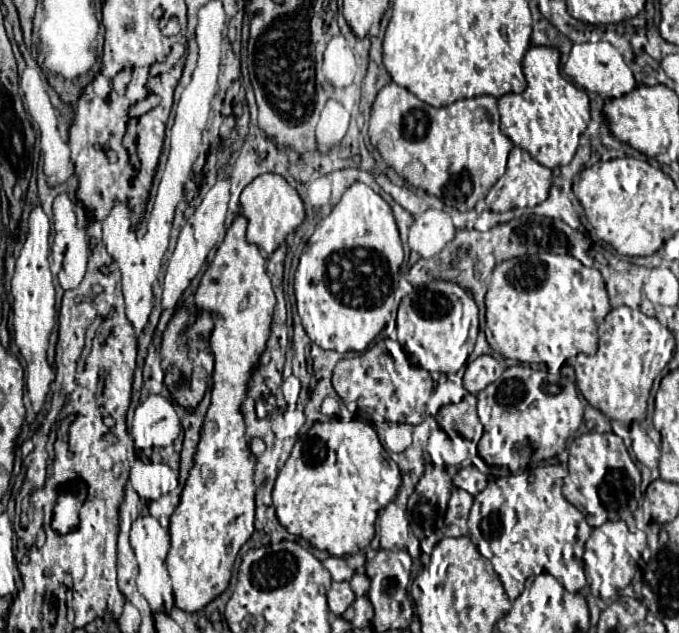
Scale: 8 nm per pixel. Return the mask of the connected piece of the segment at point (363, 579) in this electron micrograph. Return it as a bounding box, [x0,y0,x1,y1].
[349,573,369,597]

